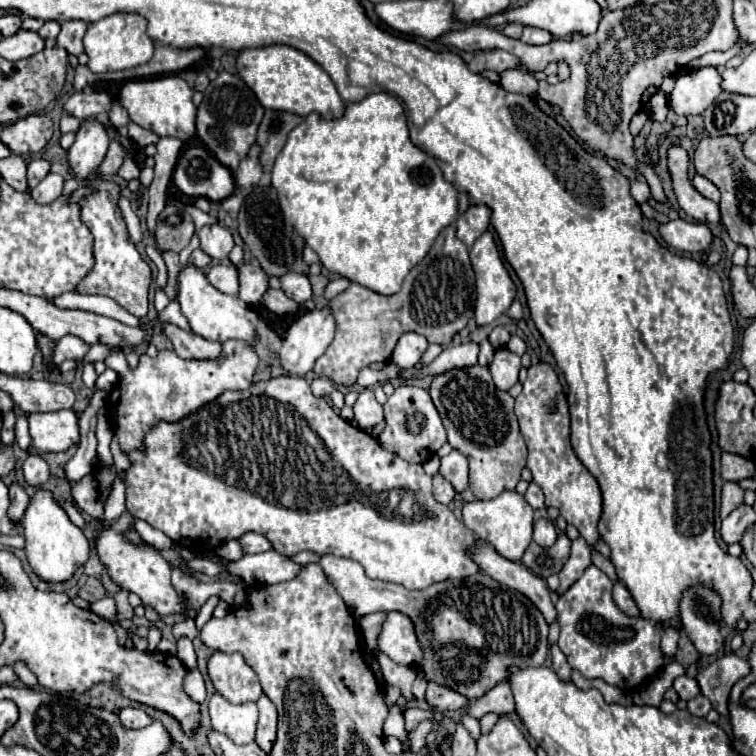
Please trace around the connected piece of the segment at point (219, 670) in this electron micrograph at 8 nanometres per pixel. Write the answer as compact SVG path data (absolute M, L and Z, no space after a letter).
M213 652L207 662L207 670L217 694L227 698L231 704L257 702L263 694L255 672L239 652Z

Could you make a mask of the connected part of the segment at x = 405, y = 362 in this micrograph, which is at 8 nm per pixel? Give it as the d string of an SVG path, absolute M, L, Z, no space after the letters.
M407 332L399 338L395 352L391 356L391 362L397 364L399 368L413 368L415 364L419 364L425 350L427 350L425 336L419 336L415 332Z

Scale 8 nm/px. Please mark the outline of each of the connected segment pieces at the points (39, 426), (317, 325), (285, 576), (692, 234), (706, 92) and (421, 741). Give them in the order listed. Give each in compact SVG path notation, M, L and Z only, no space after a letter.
M73 410L29 414L31 446L45 452L65 452L79 442L79 424Z
M329 306L299 316L285 334L279 350L279 362L291 376L303 376L313 370L313 364L333 340L335 320Z
M269 550L253 556L243 556L241 560L229 564L229 570L237 576L243 576L243 580L249 586L259 584L279 584L291 580L299 572L299 564L295 564L291 558Z
M681 218L661 224L659 234L669 246L673 246L681 252L689 252L689 254L705 252L713 240L713 236L705 224L685 222Z
M705 66L677 78L669 96L669 106L679 116L697 116L703 114L719 94L719 72L713 66Z
M424 720L418 726L409 732L410 749L412 752L418 752L425 745L426 737L432 729L430 720Z

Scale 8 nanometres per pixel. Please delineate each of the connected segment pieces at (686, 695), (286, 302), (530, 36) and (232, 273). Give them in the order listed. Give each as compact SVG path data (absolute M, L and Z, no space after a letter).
M685 674L675 680L673 688L675 688L675 692L679 694L681 700L691 700L691 698L695 698L695 696L699 694L699 684L697 684L697 680L695 680L695 678L689 678L689 676L685 676Z
M269 288L269 290L263 294L263 304L265 304L271 312L275 312L275 314L297 312L297 304L295 304L291 298L287 298L287 296L283 294L283 290L273 290L273 288Z
M525 26L521 40L523 40L525 44L547 44L547 42L551 42L551 40L553 40L553 36L551 36L547 30Z
M211 266L211 270L205 274L209 284L215 286L223 294L237 294L239 292L239 280L237 280L237 268L235 266Z

